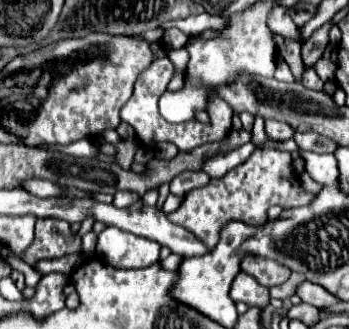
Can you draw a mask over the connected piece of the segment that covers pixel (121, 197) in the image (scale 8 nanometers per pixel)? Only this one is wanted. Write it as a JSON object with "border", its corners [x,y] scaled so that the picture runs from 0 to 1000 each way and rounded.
{"border":[[[338,581],[332,593],[327,593],[327,623],[332,629],[372,629],[378,617],[390,617],[401,599],[395,599],[395,587],[384,587],[384,581]]]}

